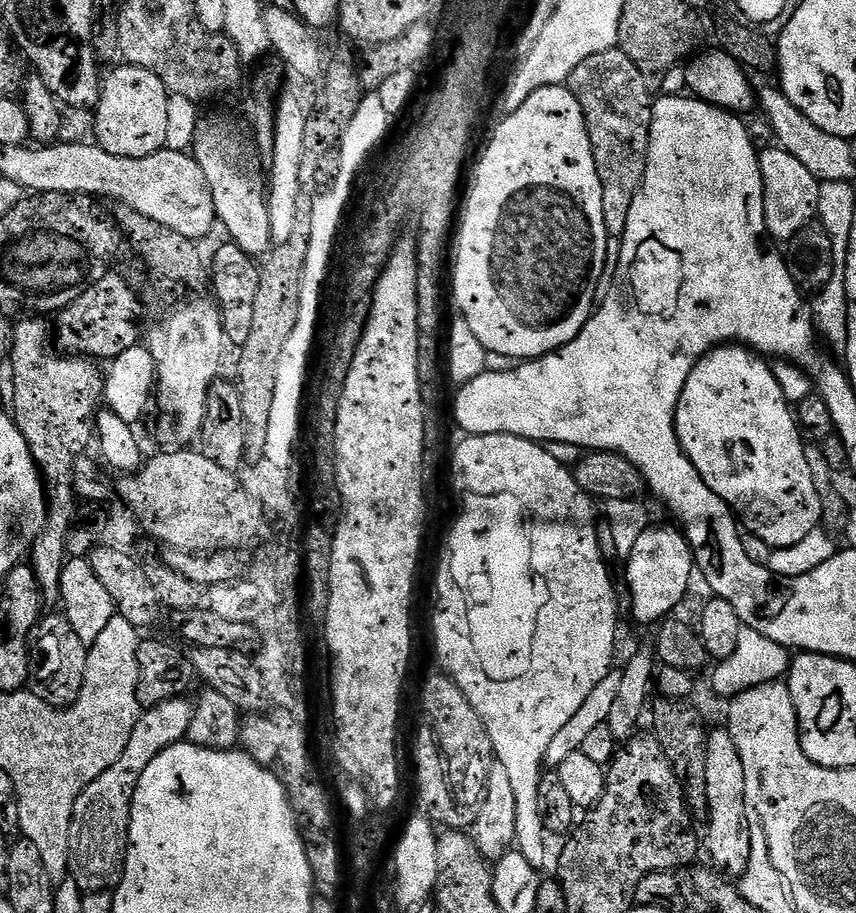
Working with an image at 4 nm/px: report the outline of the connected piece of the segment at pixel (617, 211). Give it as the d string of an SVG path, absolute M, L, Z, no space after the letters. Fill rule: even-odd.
M615 47L586 58L586 62L572 72L567 87L578 98L578 106L582 106L598 178L602 182L602 218L606 218L606 230L609 237L622 238L626 234L626 218L630 218L630 206L634 206L634 198L640 193L648 169L654 103L649 81L634 62L630 62L628 55Z

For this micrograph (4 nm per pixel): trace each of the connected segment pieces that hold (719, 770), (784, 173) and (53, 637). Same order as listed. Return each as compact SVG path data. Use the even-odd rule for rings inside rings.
M714 730L708 732L708 753L706 754L706 798L710 798L710 810L708 811L708 818L706 821L706 827L708 827L708 840L706 836L706 856L710 861L711 867L715 871L719 872L721 876L725 878L739 878L743 876L744 871L750 866L750 838L752 835L746 830L748 819L746 818L746 774L742 770L742 760L738 754L738 750L734 746L732 741L732 735L726 730L720 730L720 732L714 732Z
M779 146L771 147L760 152L766 226L773 241L791 242L803 228L807 228L817 219L821 181L814 174L810 174L810 170L806 170L806 166L802 166L802 162L794 158L794 154Z
M63 614L56 616L45 615L37 624L35 633L30 641L28 649L28 683L27 691L37 696L44 704L49 704L49 709L66 710L78 698L78 694L82 690L82 682L86 674L86 662L88 661L89 645L82 642L82 638L78 638L78 634L74 634L74 626L70 626L70 622Z

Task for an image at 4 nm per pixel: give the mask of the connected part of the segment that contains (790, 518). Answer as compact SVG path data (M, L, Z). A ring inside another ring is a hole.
M721 346L707 352L694 366L690 378L686 378L686 386L682 390L680 401L676 407L674 433L676 432L677 438L680 439L680 448L684 451L681 453L687 460L694 462L698 474L702 474L706 486L710 486L710 490L714 490L714 494L718 494L727 502L729 508L738 517L739 523L751 535L762 538L762 542L766 542L775 550L794 546L798 542L802 542L802 538L806 538L806 534L817 531L818 525L821 523L822 502L818 494L818 486L814 482L814 474L810 474L810 462L806 462L806 440L796 419L793 405L788 405L788 396L784 393L779 378L772 373L772 368L768 364L771 363L765 357L753 352L747 346Z

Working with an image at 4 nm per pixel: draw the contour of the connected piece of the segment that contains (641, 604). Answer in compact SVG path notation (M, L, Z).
M650 526L638 538L634 550L626 558L626 580L632 600L632 612L642 624L661 623L684 598L694 576L692 548L677 529Z

